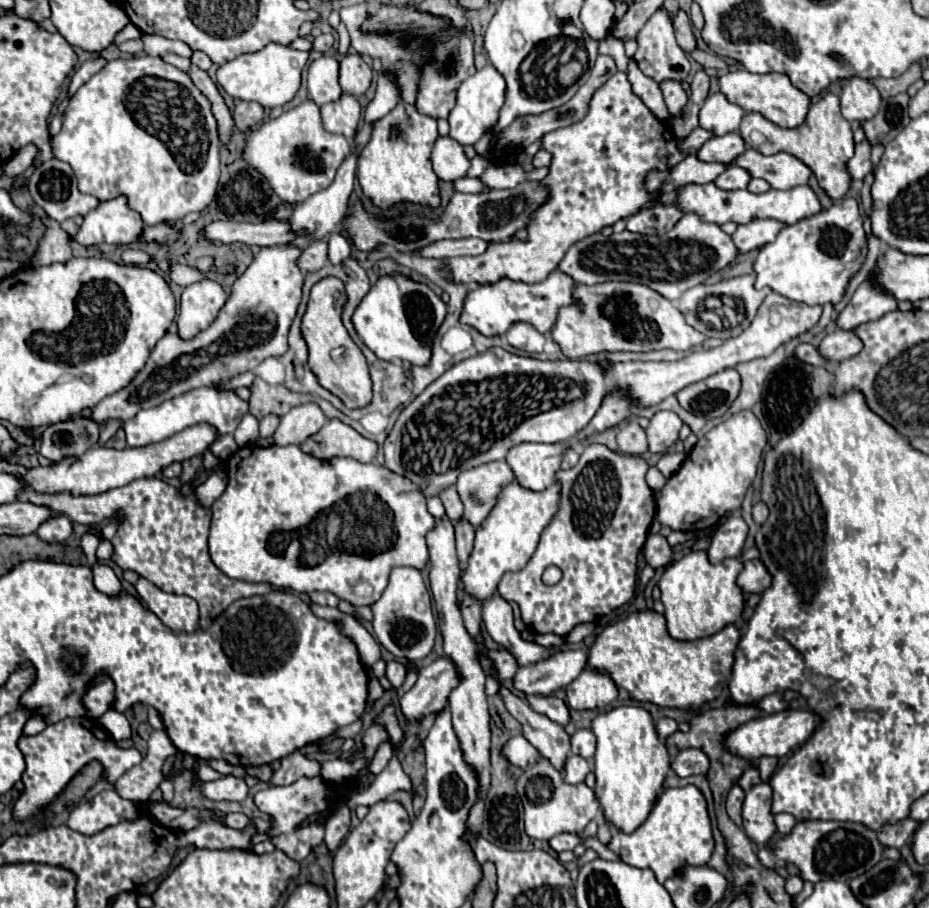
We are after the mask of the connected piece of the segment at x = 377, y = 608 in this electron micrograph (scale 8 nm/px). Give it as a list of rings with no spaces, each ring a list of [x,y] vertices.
[[[392,568],[386,590],[380,600],[372,604],[372,626],[378,642],[396,658],[420,660],[428,656],[434,646],[436,622],[432,616],[432,602],[422,580],[420,570],[416,568]]]

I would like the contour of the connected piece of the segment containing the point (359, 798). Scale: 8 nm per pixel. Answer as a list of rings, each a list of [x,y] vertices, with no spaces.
[[[392,756],[392,760],[388,762],[388,766],[376,776],[376,780],[368,788],[364,788],[362,792],[354,792],[350,798],[346,798],[346,804],[350,808],[356,808],[358,804],[374,806],[374,804],[386,800],[396,790],[405,790],[411,793],[412,784],[408,780],[408,776],[404,774],[398,758]]]

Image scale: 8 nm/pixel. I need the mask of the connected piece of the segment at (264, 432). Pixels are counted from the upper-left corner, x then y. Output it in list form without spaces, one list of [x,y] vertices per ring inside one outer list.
[[[272,414],[264,416],[264,418],[260,420],[260,438],[270,438],[270,436],[274,434],[278,422],[280,422],[278,416],[272,416]]]

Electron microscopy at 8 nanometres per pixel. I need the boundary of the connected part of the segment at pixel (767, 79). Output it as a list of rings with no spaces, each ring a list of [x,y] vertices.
[[[734,70],[720,76],[720,92],[726,94],[732,104],[738,104],[740,108],[750,112],[758,112],[780,128],[798,128],[798,124],[804,124],[806,112],[812,104],[810,96],[798,92],[798,88],[790,84],[790,78],[782,74],[754,74],[748,70]]]

